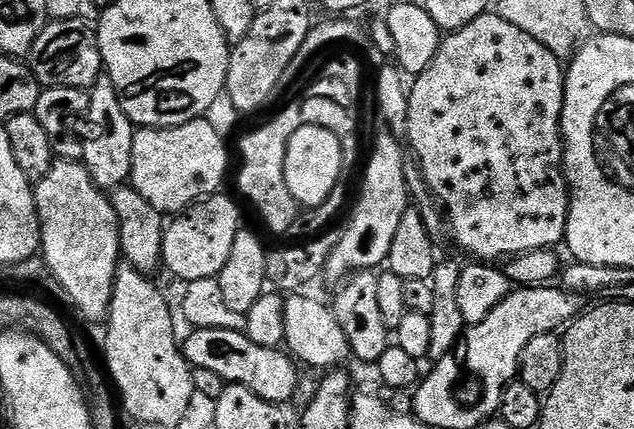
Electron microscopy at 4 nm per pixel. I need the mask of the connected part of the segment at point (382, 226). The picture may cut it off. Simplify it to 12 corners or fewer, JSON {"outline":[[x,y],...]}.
{"outline":[[384,134],[324,279],[388,261],[410,207],[406,157]]}

